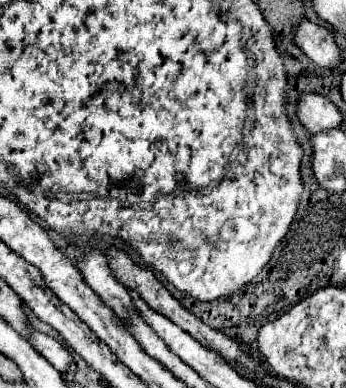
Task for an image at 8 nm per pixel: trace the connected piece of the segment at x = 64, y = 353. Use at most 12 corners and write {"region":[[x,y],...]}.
{"region":[[33,330],[29,342],[41,356],[65,372],[71,352],[55,338]]}

